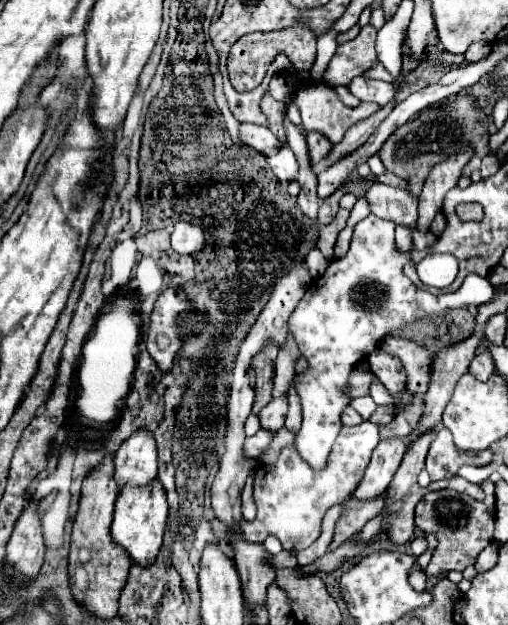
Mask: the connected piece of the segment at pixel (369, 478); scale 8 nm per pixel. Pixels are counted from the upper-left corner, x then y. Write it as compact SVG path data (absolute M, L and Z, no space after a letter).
M382 439L372 453L372 461L366 467L362 483L358 485L354 497L356 499L370 499L380 495L392 481L402 455L406 451L406 439Z

